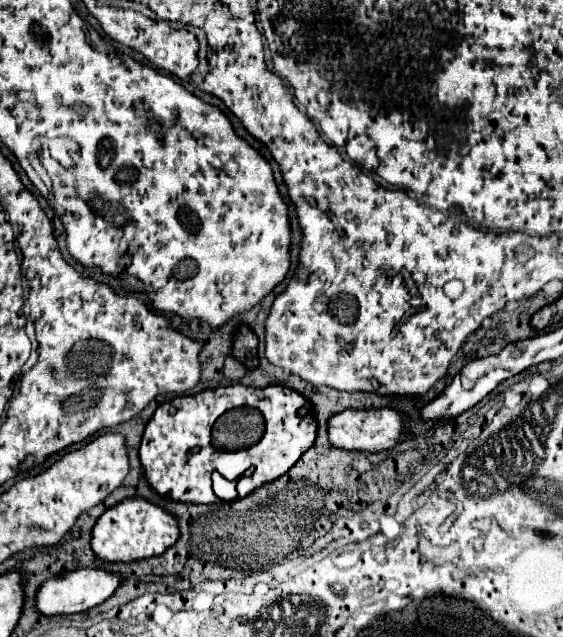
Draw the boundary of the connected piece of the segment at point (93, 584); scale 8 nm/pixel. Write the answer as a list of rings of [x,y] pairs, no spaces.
[[[80,568],[74,572],[66,572],[54,578],[48,578],[36,592],[36,610],[44,616],[54,616],[54,614],[76,614],[90,610],[98,604],[102,604],[106,598],[114,594],[114,590],[120,584],[118,574],[110,574],[104,570],[92,570],[92,568]]]

